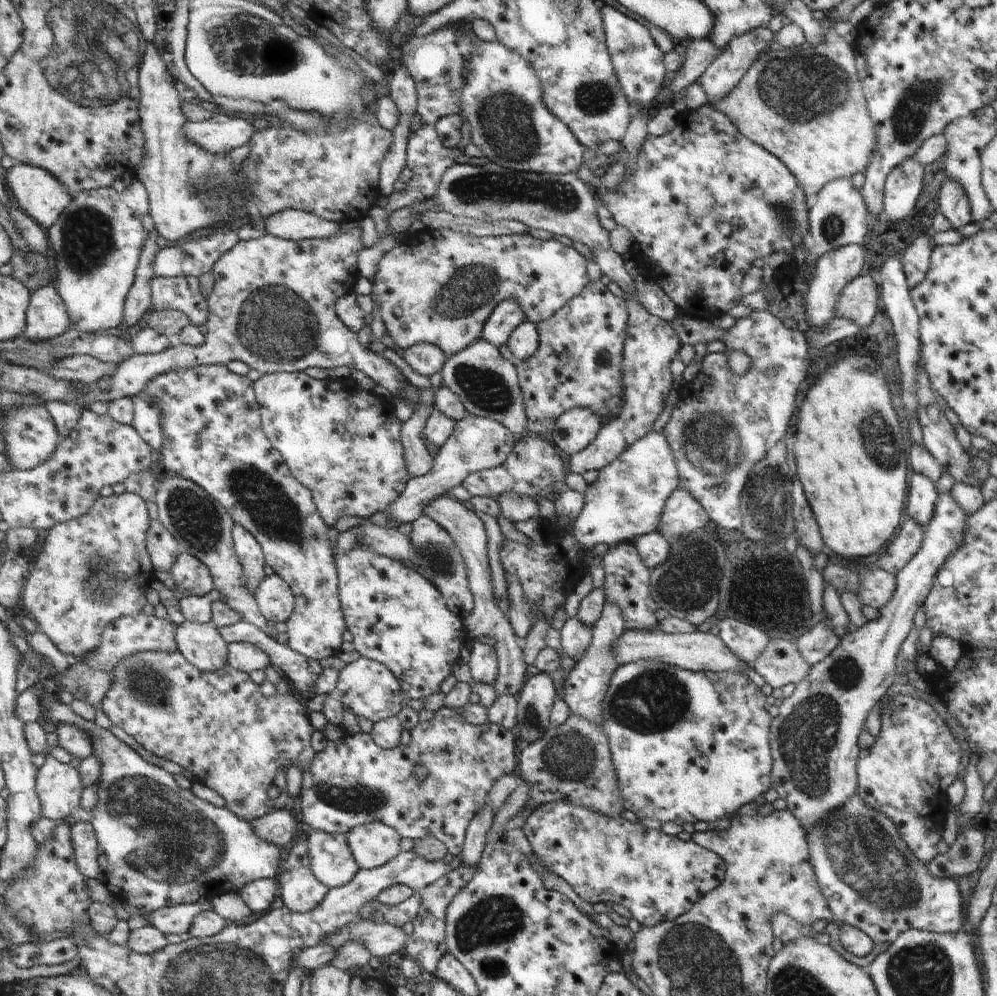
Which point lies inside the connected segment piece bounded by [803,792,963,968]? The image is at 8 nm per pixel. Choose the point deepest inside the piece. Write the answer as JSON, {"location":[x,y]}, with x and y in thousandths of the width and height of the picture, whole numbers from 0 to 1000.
{"location":[872,882]}

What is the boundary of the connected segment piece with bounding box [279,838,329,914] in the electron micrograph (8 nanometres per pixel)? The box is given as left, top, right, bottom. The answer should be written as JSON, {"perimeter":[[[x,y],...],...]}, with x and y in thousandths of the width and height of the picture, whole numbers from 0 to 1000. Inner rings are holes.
{"perimeter":[[[302,841],[298,845],[282,871],[286,871],[286,876],[280,880],[284,910],[294,918],[316,916],[328,902],[330,894],[320,888],[312,876],[308,841]]]}

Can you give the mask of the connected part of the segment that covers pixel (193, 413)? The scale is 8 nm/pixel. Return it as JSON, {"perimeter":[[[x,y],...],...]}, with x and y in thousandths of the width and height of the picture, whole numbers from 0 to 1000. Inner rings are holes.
{"perimeter":[[[218,365],[218,367],[200,367],[194,371],[180,371],[180,373],[168,373],[161,376],[157,382],[153,382],[153,386],[147,390],[149,396],[157,396],[161,400],[161,412],[163,414],[163,422],[165,422],[165,450],[163,450],[163,472],[165,474],[174,474],[180,478],[186,478],[188,482],[200,486],[206,494],[210,494],[210,498],[214,498],[214,502],[218,502],[234,520],[234,524],[238,528],[244,528],[250,536],[254,536],[254,540],[262,546],[266,558],[268,558],[268,566],[270,570],[276,572],[278,578],[282,578],[282,582],[286,582],[286,586],[290,586],[290,590],[294,592],[294,596],[298,596],[298,612],[294,614],[294,618],[290,620],[290,651],[296,653],[302,659],[308,661],[316,661],[316,663],[324,663],[324,661],[338,661],[342,657],[342,647],[344,647],[344,637],[346,633],[350,633],[350,624],[346,620],[346,612],[342,608],[342,582],[340,582],[340,572],[338,572],[338,556],[336,554],[336,546],[330,544],[330,526],[326,524],[326,520],[322,520],[320,512],[318,512],[318,504],[314,502],[314,496],[310,490],[306,490],[296,478],[294,472],[290,472],[290,466],[286,464],[286,460],[282,458],[282,454],[274,448],[274,444],[266,438],[264,432],[264,424],[262,424],[262,406],[258,404],[258,392],[256,392],[256,384],[252,384],[248,378],[240,378],[228,371],[228,367]]]}

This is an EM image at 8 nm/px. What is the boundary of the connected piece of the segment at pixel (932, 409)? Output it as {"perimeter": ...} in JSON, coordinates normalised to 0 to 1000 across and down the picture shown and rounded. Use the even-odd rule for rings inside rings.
{"perimeter":[[[920,353],[920,371],[918,371],[918,378],[916,378],[916,386],[918,386],[918,402],[920,402],[920,424],[922,424],[922,430],[924,430],[924,442],[926,442],[926,448],[930,450],[930,454],[936,458],[936,462],[940,464],[942,470],[948,470],[950,476],[954,476],[954,480],[960,484],[966,484],[966,486],[974,486],[974,488],[982,488],[982,484],[978,484],[976,480],[970,478],[970,470],[972,470],[972,456],[968,456],[964,450],[962,450],[962,444],[958,440],[958,430],[952,428],[948,416],[946,416],[946,410],[940,406],[942,400],[940,396],[934,392],[934,386],[932,386],[932,380],[930,380],[930,373],[928,373],[928,363],[924,361],[924,353]]]}

